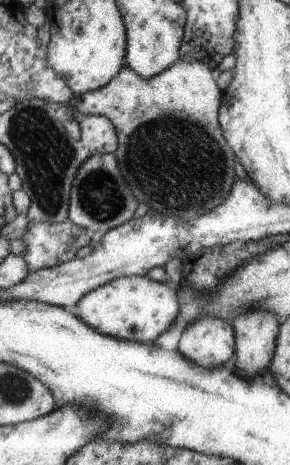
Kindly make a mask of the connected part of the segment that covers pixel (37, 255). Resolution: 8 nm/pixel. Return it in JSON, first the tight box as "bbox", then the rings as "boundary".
{"bbox":[22,218,95,271],"boundary":[[[69,218],[58,224],[29,221],[26,234],[22,236],[27,245],[24,257],[32,271],[55,267],[95,238],[92,231],[74,224]]]}

